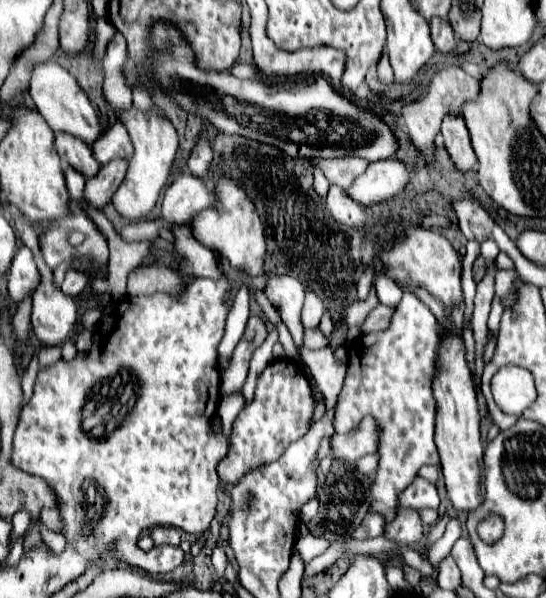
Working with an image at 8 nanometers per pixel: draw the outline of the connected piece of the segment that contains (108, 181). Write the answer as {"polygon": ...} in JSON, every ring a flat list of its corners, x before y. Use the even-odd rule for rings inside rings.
{"polygon":[[120,158,102,166,96,176,86,180,84,202,96,210,102,210,112,200,118,186,122,184,122,180,126,176,126,168,128,168,128,162,120,160]]}

